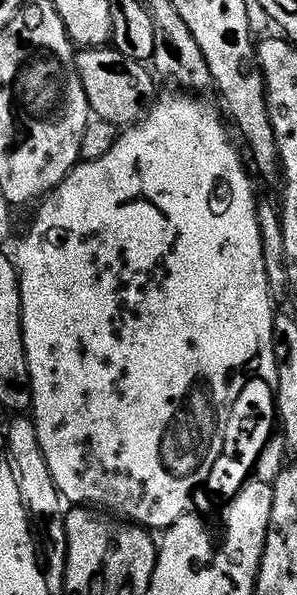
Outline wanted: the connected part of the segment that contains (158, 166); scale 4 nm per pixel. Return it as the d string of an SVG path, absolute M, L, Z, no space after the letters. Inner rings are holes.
M194 94L178 95L182 96L166 96L163 100L161 97L138 123L129 125L119 135L116 146L112 146L112 150L108 150L108 154L104 154L104 158L88 160L74 167L67 174L67 177L64 178L62 184L41 201L42 209L39 210L38 217L35 218L34 225L31 226L30 233L26 236L26 245L19 250L18 256L16 255L18 285L22 291L22 337L24 338L24 350L26 351L26 364L30 367L32 419L40 438L40 450L44 450L44 458L48 462L48 470L52 470L52 482L56 482L63 501L69 502L74 506L97 506L107 513L117 514L119 517L125 518L127 521L133 522L147 530L155 530L154 528L165 530L172 527L182 517L181 512L184 510L189 512L200 509L203 512L209 513L212 511L219 513L223 510L225 512L232 510L232 502L238 497L239 490L255 471L262 449L274 435L278 420L275 389L278 386L279 374L278 362L274 353L273 334L274 317L276 315L274 303L276 303L276 300L270 290L268 270L264 266L264 246L262 245L262 234L260 232L260 222L258 221L260 199L258 200L257 194L254 193L254 184L250 181L251 173L248 171L247 161L244 159L244 156L244 161L242 161L242 156L238 153L237 146L234 145L235 137L224 119L223 113L221 111L218 113L208 101L202 100L206 98L199 98ZM234 442L241 443L243 448L230 448L227 452L218 452L218 448L222 448L222 443L229 444L232 447Z

